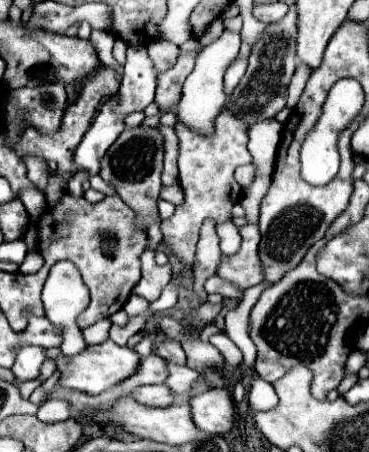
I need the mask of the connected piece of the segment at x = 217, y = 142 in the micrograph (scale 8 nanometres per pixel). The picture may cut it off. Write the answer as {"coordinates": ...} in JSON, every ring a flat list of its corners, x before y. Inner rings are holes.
{"coordinates":[[222,110,214,120,214,134,202,136,180,120,174,126,178,134,178,168,180,168,180,186,184,190,184,202,176,206,172,218,162,220,162,242,166,248,184,264,196,262,196,244,200,238,200,228,204,220,214,220,216,224,232,220,232,206,240,200,242,186,234,180,234,170,240,164,252,162,252,156,246,148,248,126,244,120,238,120,234,112]]}

